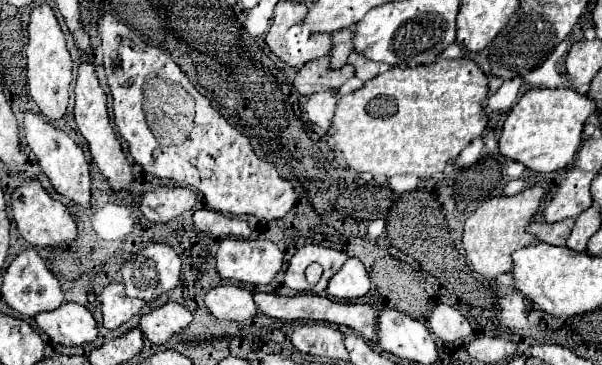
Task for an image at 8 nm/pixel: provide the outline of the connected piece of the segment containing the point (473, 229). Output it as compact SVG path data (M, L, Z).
M533 186L513 197L493 197L479 209L475 209L475 213L465 221L463 247L477 273L485 277L485 267L487 267L487 277L511 271L511 253L515 249L531 245L533 235L529 235L523 225L531 221L545 196L546 191L542 187Z

